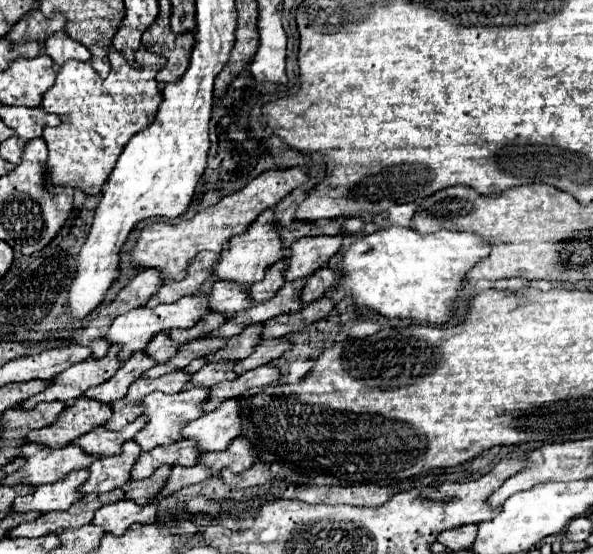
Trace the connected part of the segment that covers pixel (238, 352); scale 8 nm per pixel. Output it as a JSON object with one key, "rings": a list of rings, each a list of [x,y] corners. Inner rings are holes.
{"rings":[[[252,325],[252,327],[246,327],[246,331],[238,333],[236,337],[232,337],[226,347],[222,347],[220,351],[216,353],[210,353],[206,355],[204,359],[208,361],[214,361],[214,359],[228,359],[228,361],[238,361],[238,359],[244,359],[246,355],[250,355],[250,351],[254,349],[254,345],[260,341],[258,335],[262,331],[262,325]]]}

